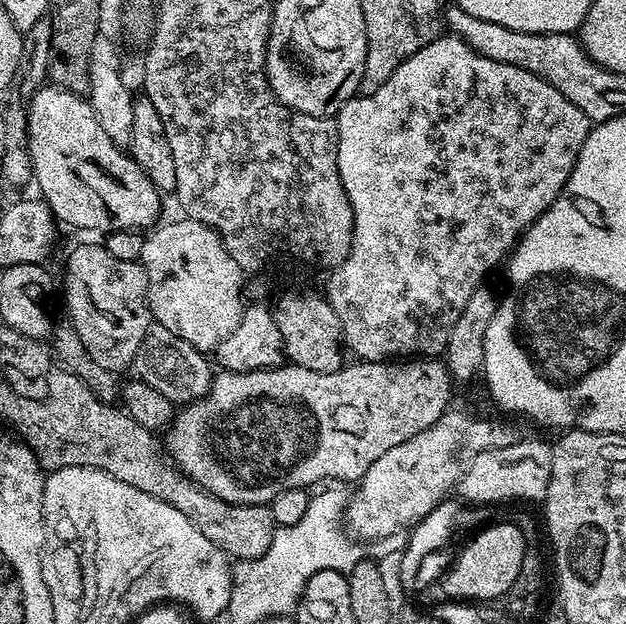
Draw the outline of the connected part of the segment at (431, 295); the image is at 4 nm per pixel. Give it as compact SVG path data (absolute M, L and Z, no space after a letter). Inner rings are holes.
M446 32L436 40L424 44L424 48L420 48L420 52L408 56L408 60L404 60L404 64L400 64L400 68L396 68L396 72L392 72L392 76L388 76L388 80L384 80L384 84L380 84L380 88L376 88L374 94L362 94L361 96L349 98L339 108L336 121L338 123L338 171L340 172L340 184L344 184L344 192L348 192L348 204L352 204L354 231L352 232L352 248L348 252L348 256L339 266L335 266L333 270L329 271L328 278L330 278L330 283L327 284L326 290L324 289L324 297L326 301L332 304L336 316L340 320L342 341L345 349L349 353L351 350L355 354L353 356L355 359L364 362L385 362L387 360L398 360L403 356L441 355L445 351L446 338L450 335L452 324L456 324L456 320L460 320L460 312L464 312L464 304L468 304L468 299L472 297L472 292L476 292L476 288L487 281L486 273L498 261L501 263L507 257L508 251L517 243L526 227L534 223L545 210L549 210L550 205L556 200L556 196L565 191L566 181L569 180L572 168L576 164L580 148L592 129L590 118L584 116L584 112L580 112L580 108L576 108L576 104L572 104L572 100L568 100L568 96L560 96L560 92L556 92L556 88L552 88L552 84L540 80L540 76L532 76L532 72L524 72L524 68L516 68L512 64L500 64L496 60L488 60L484 56L477 54L463 38L458 38L455 34Z

